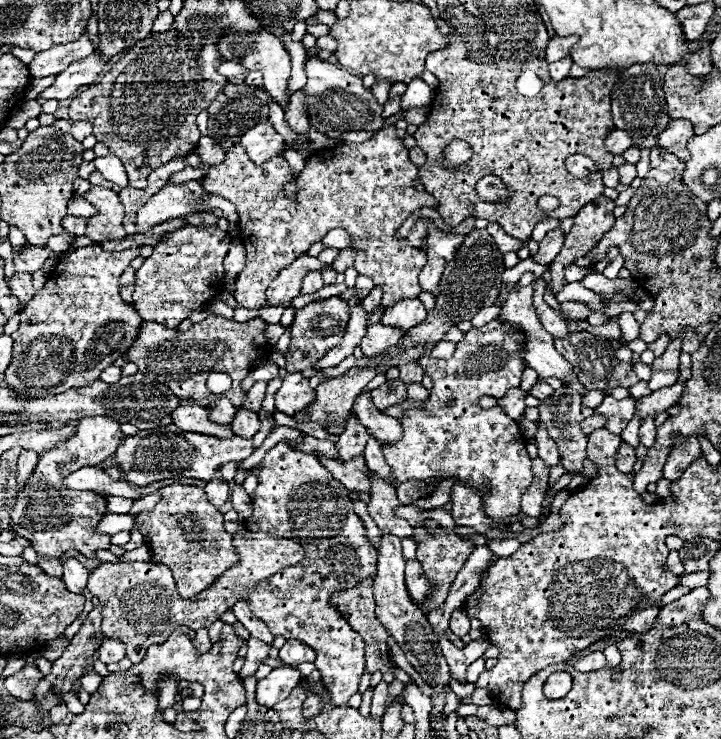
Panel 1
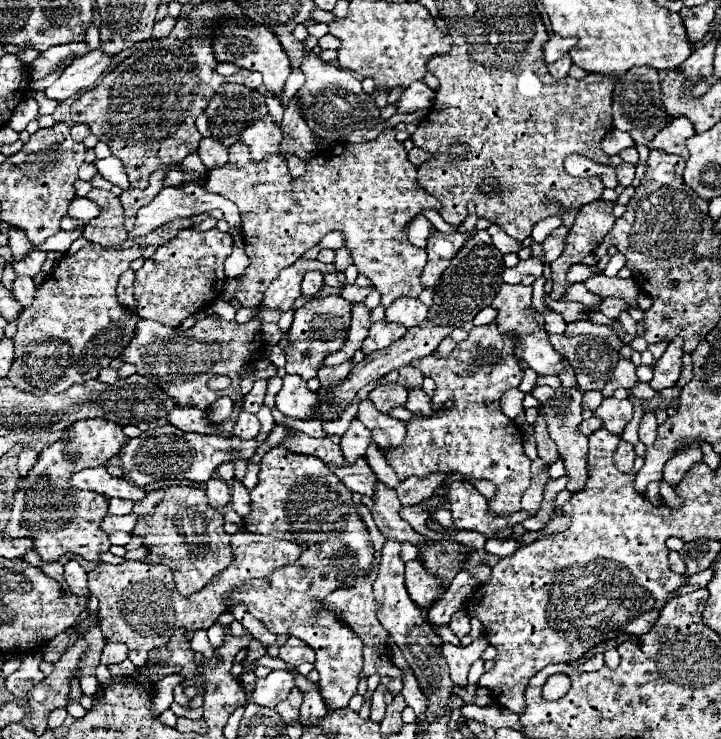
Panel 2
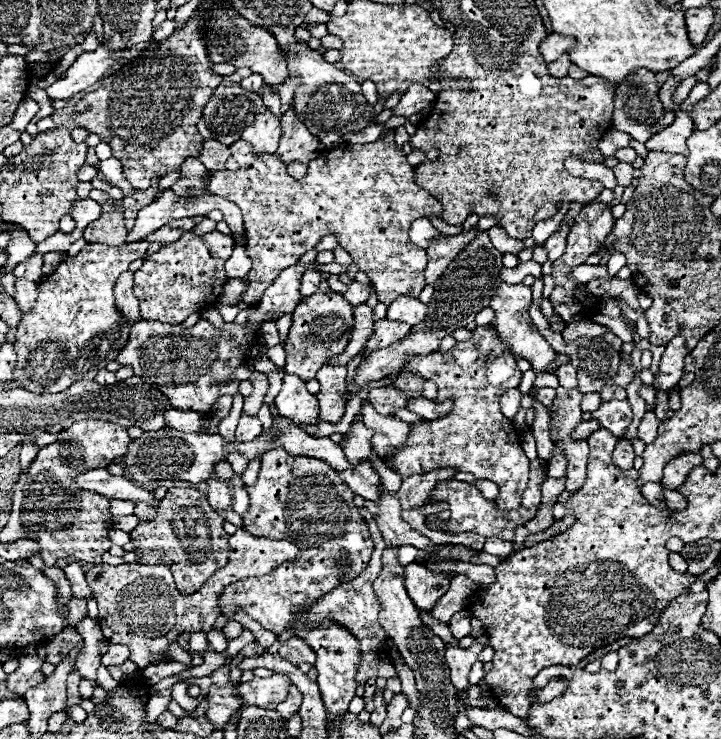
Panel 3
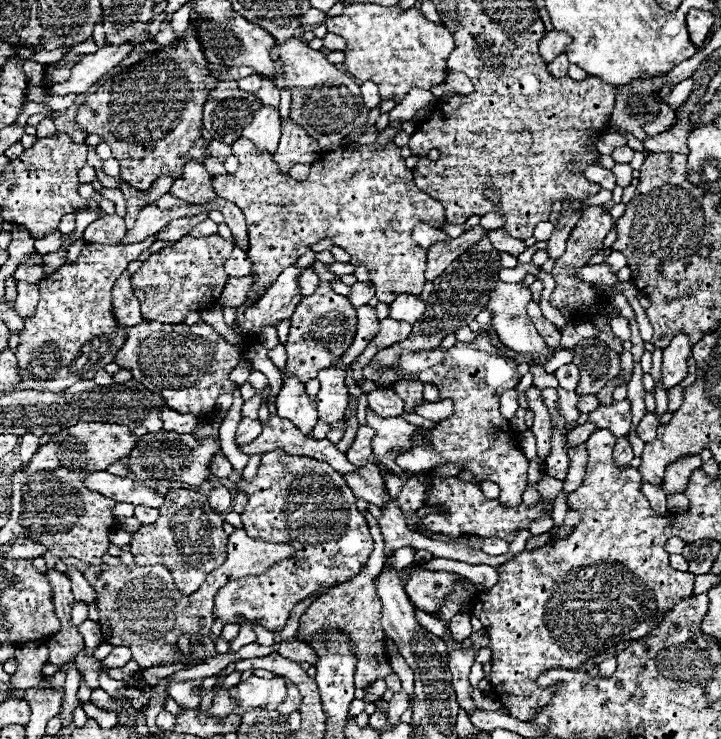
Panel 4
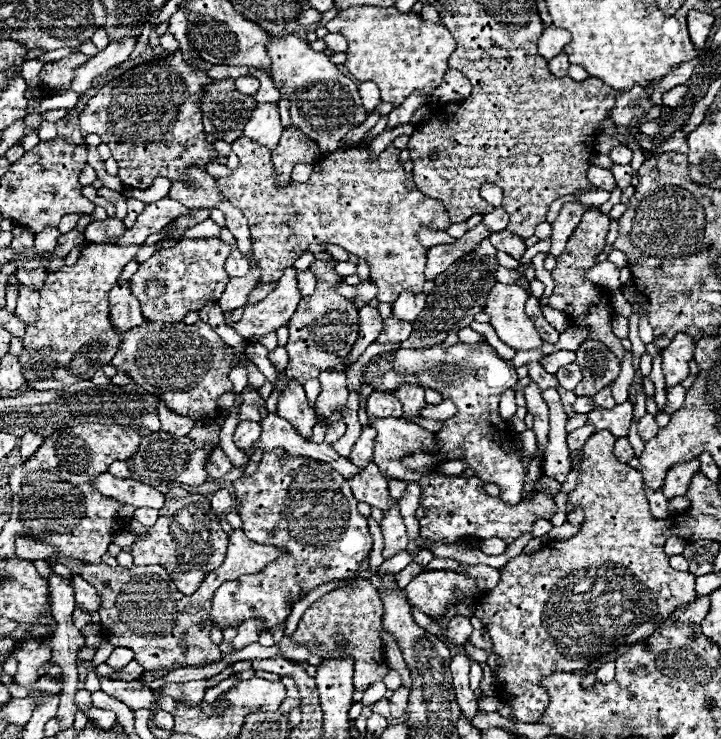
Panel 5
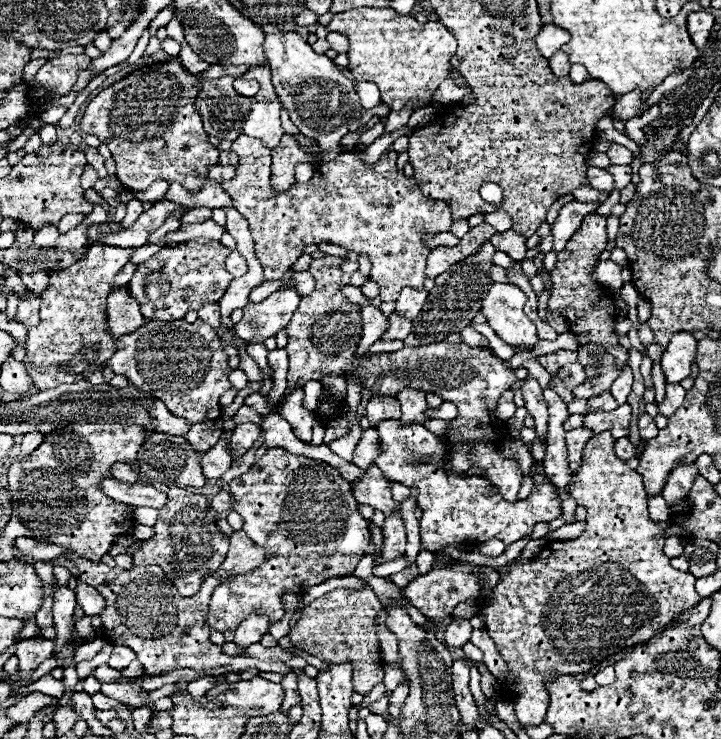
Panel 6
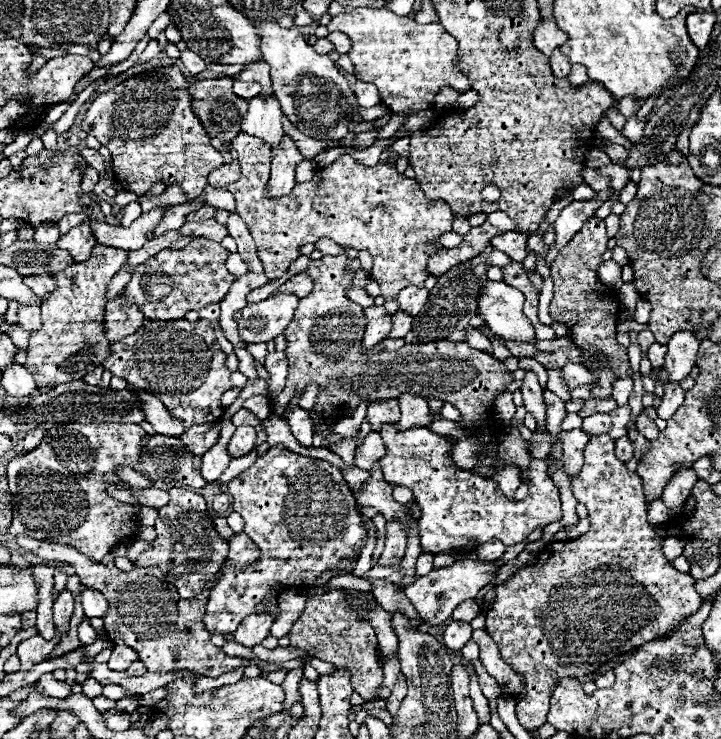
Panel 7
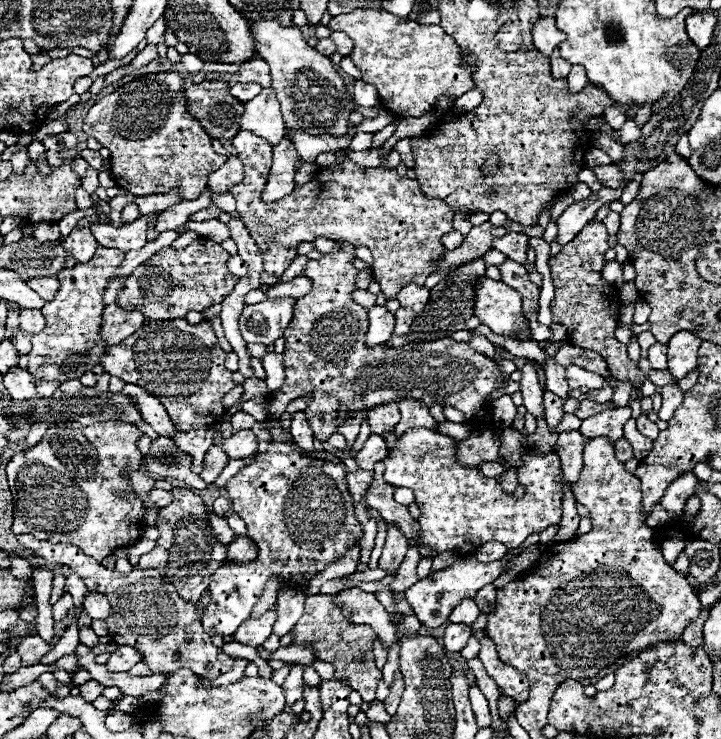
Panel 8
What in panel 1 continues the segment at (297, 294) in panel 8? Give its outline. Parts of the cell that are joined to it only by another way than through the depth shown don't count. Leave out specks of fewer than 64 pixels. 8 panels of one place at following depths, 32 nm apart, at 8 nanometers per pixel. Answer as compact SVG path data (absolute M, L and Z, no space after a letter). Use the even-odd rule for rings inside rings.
M312 270L312 272L308 272L308 274L304 276L302 294L314 294L314 292L318 292L322 286L324 286L324 282L322 282L320 272L318 272L318 270Z

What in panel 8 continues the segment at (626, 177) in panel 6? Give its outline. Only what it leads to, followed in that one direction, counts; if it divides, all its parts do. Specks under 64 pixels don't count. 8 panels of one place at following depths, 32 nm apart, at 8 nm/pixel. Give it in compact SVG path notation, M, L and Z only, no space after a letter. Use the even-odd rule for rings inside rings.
M608 164L608 166L596 166L594 172L600 176L600 180L604 180L604 184L608 184L610 188L622 188L624 186L624 174L620 168L616 168L616 164Z

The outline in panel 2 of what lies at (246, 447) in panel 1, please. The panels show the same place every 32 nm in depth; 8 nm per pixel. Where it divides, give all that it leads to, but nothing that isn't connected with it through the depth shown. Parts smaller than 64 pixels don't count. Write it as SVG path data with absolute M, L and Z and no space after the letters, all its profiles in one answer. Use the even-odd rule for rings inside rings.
M166 424L156 430L142 432L136 438L130 438L122 446L118 458L120 458L120 468L124 470L124 478L136 486L148 486L158 480L184 480L184 478L194 482L208 482L220 464L232 462L234 458L246 460L258 448L260 444L256 444L254 440L180 432L176 426Z

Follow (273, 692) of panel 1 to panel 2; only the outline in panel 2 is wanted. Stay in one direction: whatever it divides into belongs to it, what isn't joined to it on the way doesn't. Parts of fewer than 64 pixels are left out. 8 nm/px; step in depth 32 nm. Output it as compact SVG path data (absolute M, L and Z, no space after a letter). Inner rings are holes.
M274 670L266 678L258 678L252 694L252 702L266 708L274 708L280 700L288 698L288 692L296 686L294 678L296 674L288 670Z

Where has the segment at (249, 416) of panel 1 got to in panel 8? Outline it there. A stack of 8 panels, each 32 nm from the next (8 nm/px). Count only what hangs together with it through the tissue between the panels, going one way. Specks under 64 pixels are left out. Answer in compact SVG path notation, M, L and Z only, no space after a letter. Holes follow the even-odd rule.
M242 428L234 436L230 436L226 442L221 431L216 432L214 435L214 445L224 448L224 452L232 460L238 460L238 458L246 458L246 456L256 454L258 440L256 440L256 436L254 436L254 432L250 428Z

